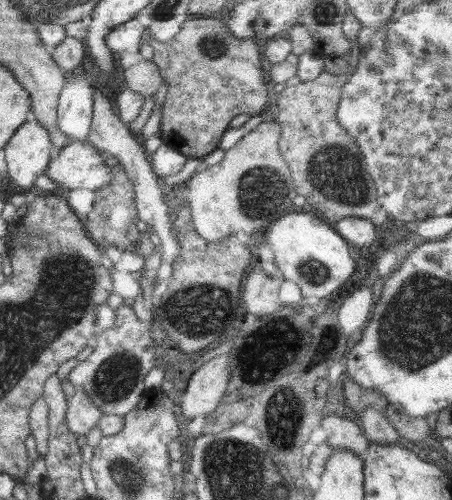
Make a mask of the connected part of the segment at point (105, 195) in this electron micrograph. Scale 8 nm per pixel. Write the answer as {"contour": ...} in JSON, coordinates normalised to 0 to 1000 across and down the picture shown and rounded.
{"contour":[[[226,306],[223,312],[230,326],[246,334],[246,364],[212,382],[206,420],[192,430],[190,440],[184,440],[184,454],[201,480],[230,502],[243,498],[246,490],[259,490],[265,500],[308,496],[308,506],[323,518],[352,500],[352,494],[334,466],[312,466],[301,456],[308,430],[303,428],[292,364],[283,358],[272,330],[265,330],[257,316],[241,306]]]}

